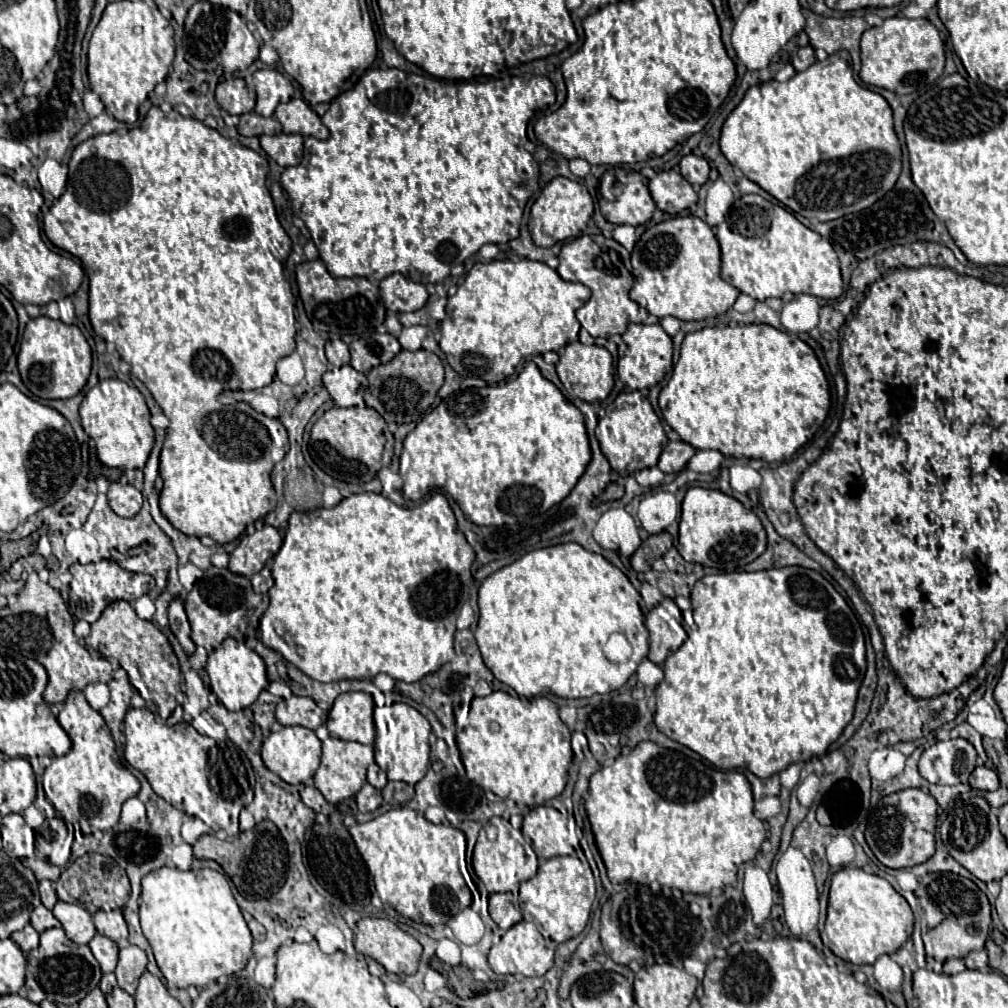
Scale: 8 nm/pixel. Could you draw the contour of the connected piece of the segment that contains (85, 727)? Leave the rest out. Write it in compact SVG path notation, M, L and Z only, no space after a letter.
M75 690L67 696L63 710L57 716L61 728L67 732L67 736L71 738L71 750L65 756L55 756L51 760L51 764L45 768L42 777L42 786L47 800L55 806L55 810L59 812L59 816L65 822L71 822L75 828L79 828L83 834L93 834L93 832L105 832L109 828L113 828L119 822L119 814L121 814L121 804L135 796L139 792L139 780L121 764L117 752L115 752L115 742L111 738L111 732L103 720L103 716L93 710L89 706L89 702L85 700L83 692Z

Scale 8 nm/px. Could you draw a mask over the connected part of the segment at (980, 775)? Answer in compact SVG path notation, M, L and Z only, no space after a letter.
M977 766L969 778L971 786L977 790L997 790L999 788L999 778L997 774L987 768L987 766Z

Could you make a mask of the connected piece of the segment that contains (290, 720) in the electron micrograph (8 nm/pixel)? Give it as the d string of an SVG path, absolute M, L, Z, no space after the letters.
M293 696L289 700L281 700L275 708L275 716L283 726L303 726L315 730L323 724L323 710L305 696Z

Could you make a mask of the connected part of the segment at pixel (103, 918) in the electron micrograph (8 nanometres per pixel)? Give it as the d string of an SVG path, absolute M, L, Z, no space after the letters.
M111 910L111 912L95 912L93 914L93 920L95 920L95 928L99 934L111 938L113 942L119 942L123 938L127 938L127 924L123 920L123 914L121 910Z

